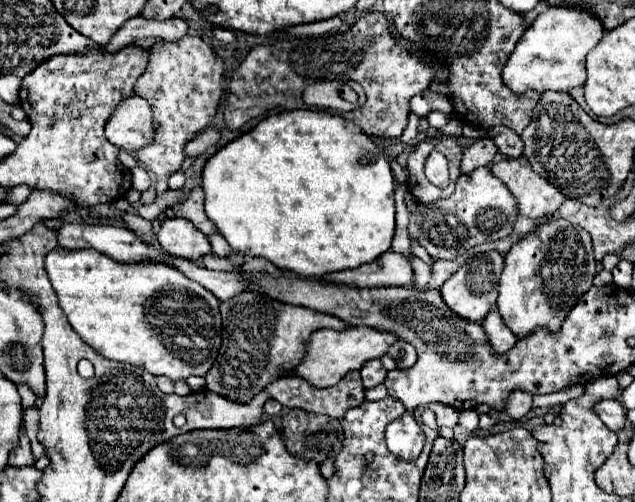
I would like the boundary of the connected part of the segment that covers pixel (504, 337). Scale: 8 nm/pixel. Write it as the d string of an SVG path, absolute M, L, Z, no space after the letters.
M497 310L489 312L483 318L483 328L489 336L491 346L495 346L495 352L499 352L499 354L503 354L503 350L509 350L517 342L517 336L513 336L513 332L509 330L509 326L505 324L505 320L501 318L501 314Z

